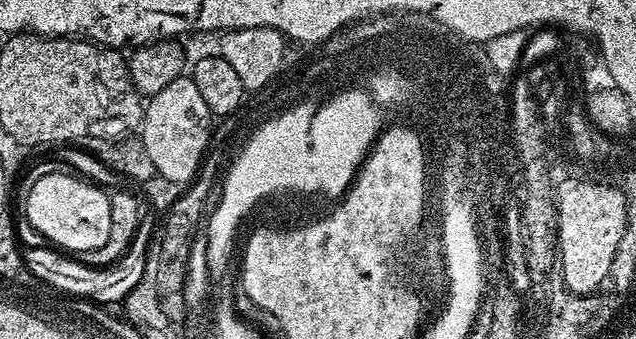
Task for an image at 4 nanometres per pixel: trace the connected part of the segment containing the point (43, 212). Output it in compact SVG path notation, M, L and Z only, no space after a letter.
M49 174L36 182L24 197L28 227L44 236L50 245L58 244L53 246L69 254L95 250L103 246L111 234L111 206L107 192L79 177L77 174Z

